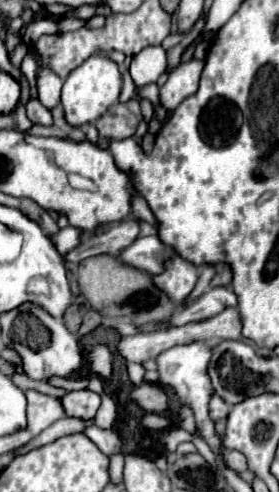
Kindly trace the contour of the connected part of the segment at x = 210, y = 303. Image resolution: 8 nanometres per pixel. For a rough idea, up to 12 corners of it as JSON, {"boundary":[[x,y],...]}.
{"boundary":[[231,287],[203,293],[181,313],[173,313],[171,325],[185,325],[213,317],[225,307],[235,307]]}

